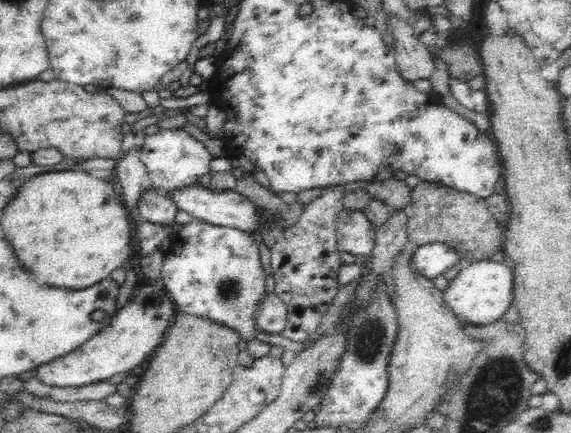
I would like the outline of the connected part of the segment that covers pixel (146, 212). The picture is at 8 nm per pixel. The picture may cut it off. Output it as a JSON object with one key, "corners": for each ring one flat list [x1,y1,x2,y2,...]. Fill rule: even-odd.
{"corners":[[152,186,148,187,141,195,137,206,138,212,140,212,139,223,172,225,176,218,176,212,179,210,172,199]]}

